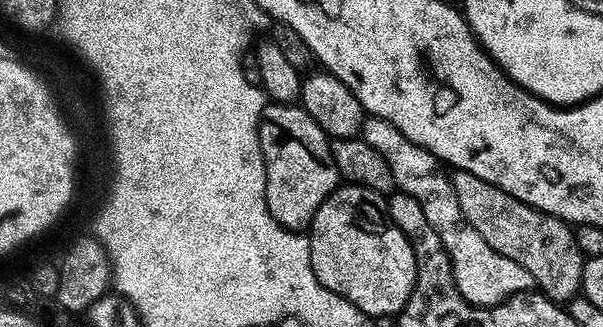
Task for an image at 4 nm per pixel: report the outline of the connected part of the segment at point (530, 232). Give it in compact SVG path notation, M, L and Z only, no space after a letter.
M455 171L450 180L457 193L457 205L461 205L461 213L465 213L465 221L469 221L501 257L517 261L548 299L566 305L580 294L585 257L577 249L574 230L568 224L555 215L517 201L517 197L489 185L489 181L473 177L473 173Z

